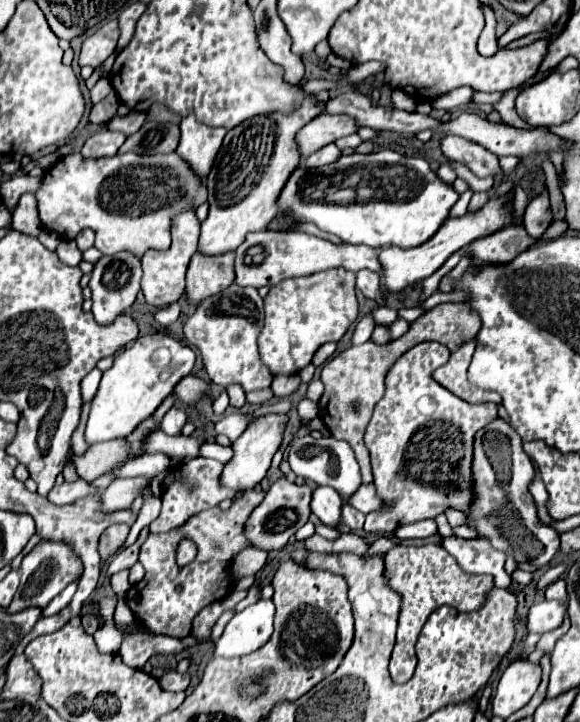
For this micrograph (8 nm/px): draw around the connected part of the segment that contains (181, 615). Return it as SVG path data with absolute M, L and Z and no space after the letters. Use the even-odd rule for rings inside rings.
M252 489L240 495L228 511L220 511L218 507L212 507L200 511L198 515L188 519L182 527L170 533L160 533L160 535L152 533L140 547L140 563L145 569L145 576L138 585L134 585L127 592L127 604L132 609L136 621L150 627L150 631L154 633L164 633L170 637L190 635L192 619L198 615L198 611L226 597L226 593L232 589L228 563L240 549L246 547L242 535L244 521L262 499L264 499L264 491ZM182 535L194 537L198 545L198 555L192 563L178 567L176 549L178 549L178 539L182 539ZM177 586L182 590L178 592Z

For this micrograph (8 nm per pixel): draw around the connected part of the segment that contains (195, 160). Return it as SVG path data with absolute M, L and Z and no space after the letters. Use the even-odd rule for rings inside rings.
M194 115L180 121L180 143L176 155L194 169L194 175L202 185L206 183L206 175L210 173L224 135L224 127L204 127L194 119Z

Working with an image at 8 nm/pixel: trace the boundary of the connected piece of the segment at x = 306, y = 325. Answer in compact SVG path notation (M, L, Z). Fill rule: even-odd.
M326 269L308 277L284 279L274 285L264 299L266 323L258 337L260 359L272 375L296 375L312 361L316 349L328 341L340 341L356 321L358 301L354 295L354 273L346 269Z

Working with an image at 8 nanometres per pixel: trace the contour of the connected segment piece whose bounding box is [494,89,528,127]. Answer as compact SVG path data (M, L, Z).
M518 89L508 91L508 95L506 95L498 105L494 105L494 109L500 113L500 117L502 117L504 123L508 123L508 125L512 125L512 127L528 127L528 125L518 117L518 113L516 113L516 109L514 109L516 93L518 93Z

